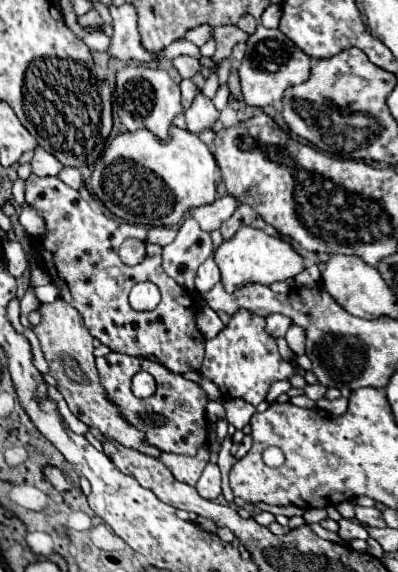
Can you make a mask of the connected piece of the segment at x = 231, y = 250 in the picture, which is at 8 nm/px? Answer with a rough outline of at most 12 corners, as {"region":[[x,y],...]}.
{"region":[[255,227],[213,259],[225,291],[305,271],[291,243]]}

